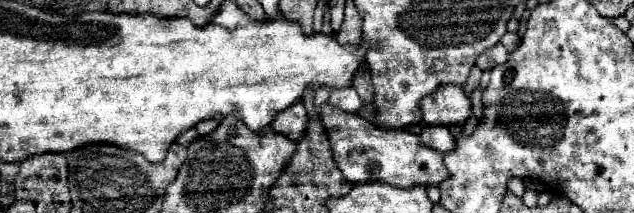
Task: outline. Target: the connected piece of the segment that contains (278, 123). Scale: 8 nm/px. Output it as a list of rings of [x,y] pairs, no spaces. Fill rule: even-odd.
[[[302,102],[286,108],[272,122],[272,130],[282,132],[282,136],[290,136],[292,142],[298,142],[304,136],[306,126],[308,126],[308,112]]]

